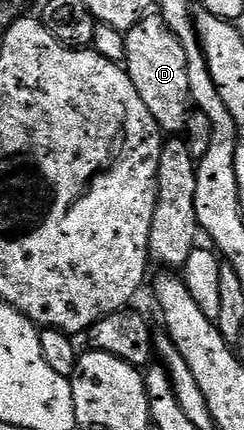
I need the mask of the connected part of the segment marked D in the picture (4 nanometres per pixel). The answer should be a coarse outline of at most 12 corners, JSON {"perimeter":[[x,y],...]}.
{"perimeter":[[160,16],[124,31],[123,63],[158,130],[189,122],[187,52]]}

